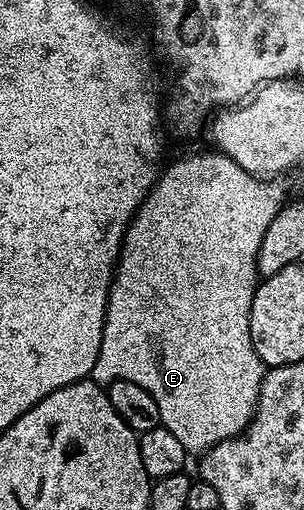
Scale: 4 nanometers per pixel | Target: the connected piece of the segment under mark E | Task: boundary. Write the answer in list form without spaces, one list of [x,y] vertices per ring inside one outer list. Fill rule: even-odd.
[[[207,150],[201,155],[188,155],[169,167],[167,164],[160,178],[156,180],[152,192],[144,198],[144,203],[133,217],[132,224],[124,235],[124,246],[120,249],[120,257],[112,276],[112,288],[108,291],[108,308],[102,331],[102,349],[91,373],[91,378],[101,385],[125,379],[146,389],[146,393],[154,397],[154,405],[158,405],[160,426],[170,429],[170,433],[174,433],[174,437],[178,437],[178,441],[182,441],[182,445],[190,453],[203,453],[222,441],[233,439],[235,435],[243,433],[248,428],[248,422],[256,416],[260,386],[266,368],[258,353],[254,353],[254,341],[250,341],[250,305],[258,286],[256,266],[262,237],[266,237],[270,221],[274,221],[274,217],[286,203],[284,187],[280,181],[269,181],[267,178],[246,173],[246,169],[238,165],[238,161],[234,161],[223,151]]]

